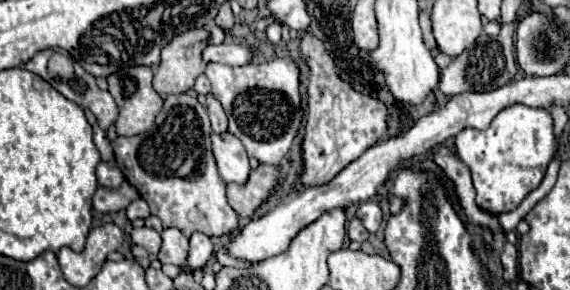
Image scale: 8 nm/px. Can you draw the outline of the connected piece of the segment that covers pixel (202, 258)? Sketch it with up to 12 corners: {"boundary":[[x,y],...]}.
{"boundary":[[202,233],[190,237],[190,271],[204,267],[214,245]]}

